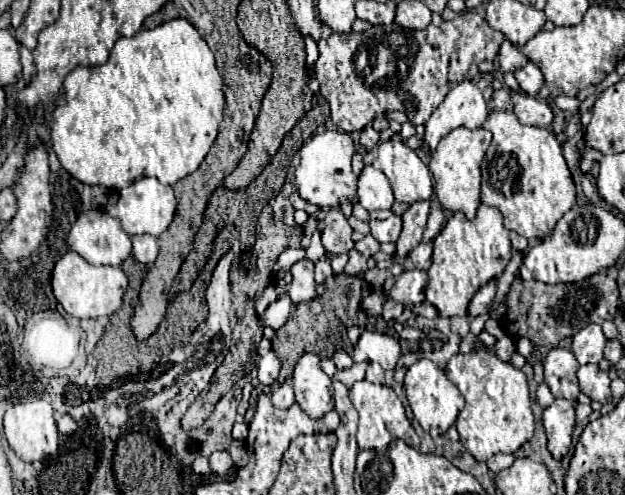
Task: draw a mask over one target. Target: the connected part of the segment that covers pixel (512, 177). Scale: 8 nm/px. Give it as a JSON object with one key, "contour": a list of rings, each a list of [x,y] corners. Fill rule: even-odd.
{"contour":[[[492,110],[482,126],[492,134],[492,142],[482,160],[482,196],[480,200],[488,206],[494,206],[504,216],[504,226],[518,232],[524,238],[544,238],[548,236],[556,222],[572,208],[576,200],[576,188],[568,172],[566,160],[562,156],[562,144],[556,134],[548,128],[524,126],[518,122],[514,112]]]}

